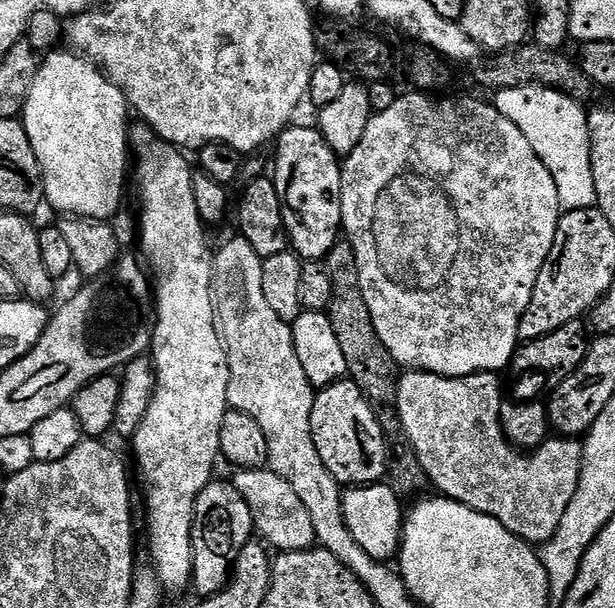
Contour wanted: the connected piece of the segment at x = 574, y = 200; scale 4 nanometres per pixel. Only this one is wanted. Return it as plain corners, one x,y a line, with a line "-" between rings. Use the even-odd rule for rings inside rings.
519,85
495,94
494,107
524,136
536,158
548,168
556,184
556,198
564,211
591,209
596,205
594,179
588,167
588,130
585,110
567,101
555,88

